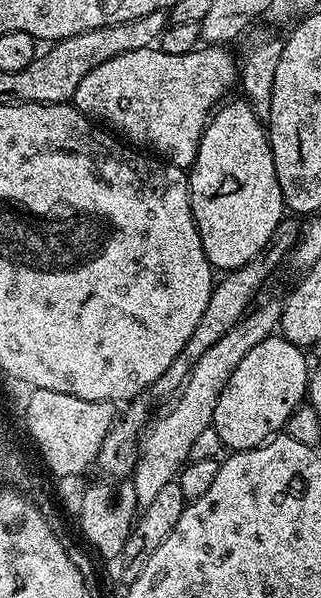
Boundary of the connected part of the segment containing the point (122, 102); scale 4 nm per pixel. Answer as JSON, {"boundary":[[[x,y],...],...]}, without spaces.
{"boundary":[[[158,46],[130,50],[94,66],[78,82],[70,103],[129,145],[188,170],[196,160],[198,142],[212,113],[227,92],[237,87],[238,60],[228,51],[224,46],[200,46],[186,54],[166,54]]]}

